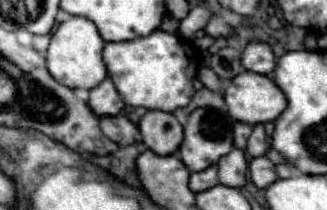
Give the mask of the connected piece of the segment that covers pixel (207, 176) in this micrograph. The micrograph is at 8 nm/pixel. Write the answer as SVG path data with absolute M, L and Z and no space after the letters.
M216 164L208 166L202 172L192 172L190 174L190 190L196 192L196 194L204 192L208 188L214 188L216 184L218 184L218 168L216 168Z

